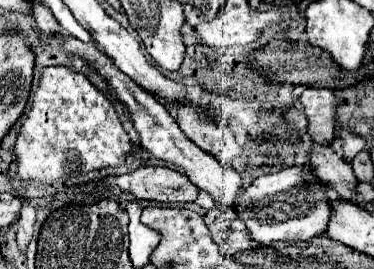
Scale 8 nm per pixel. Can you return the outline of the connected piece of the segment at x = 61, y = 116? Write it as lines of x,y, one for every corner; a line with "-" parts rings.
45,68
33,106
17,138
17,176
23,184
53,182
79,176
105,166
123,164
131,142
123,130
113,104
83,74
71,68

